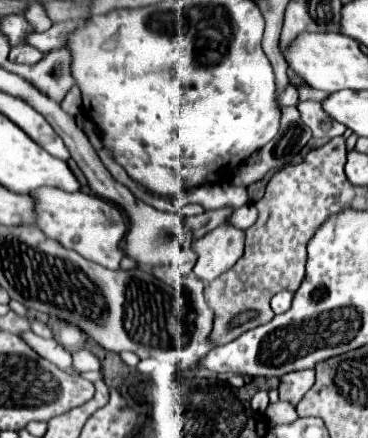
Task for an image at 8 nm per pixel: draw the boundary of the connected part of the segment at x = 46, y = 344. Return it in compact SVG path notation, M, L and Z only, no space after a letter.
M25 331L25 333L21 333L21 337L23 337L23 341L27 341L27 345L31 345L31 349L35 349L35 353L39 353L47 361L55 363L63 371L71 373L71 363L73 363L71 353L65 351L55 339L43 339L43 337L35 335L33 331Z

